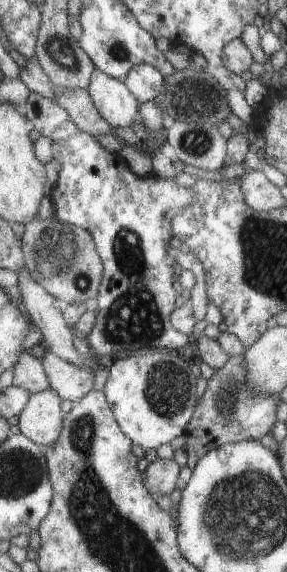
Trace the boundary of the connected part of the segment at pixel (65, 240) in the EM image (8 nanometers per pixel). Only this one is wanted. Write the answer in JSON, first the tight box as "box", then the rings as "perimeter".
{"box":[22,216,104,306],"perimeter":[[[56,216],[35,218],[27,223],[22,236],[27,267],[35,281],[55,295],[64,306],[72,303],[90,303],[99,297],[103,279],[104,261],[97,251],[92,232],[73,223],[61,221]]]}

